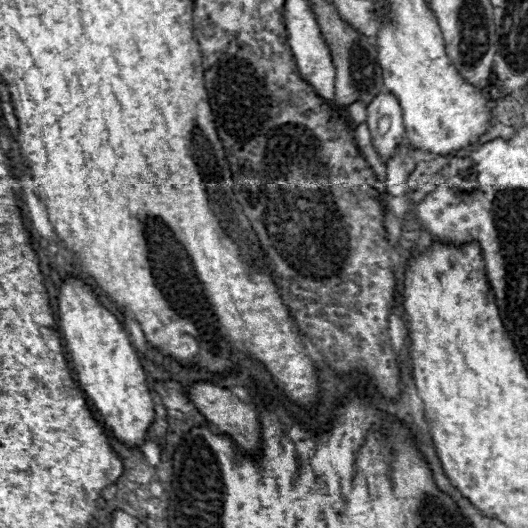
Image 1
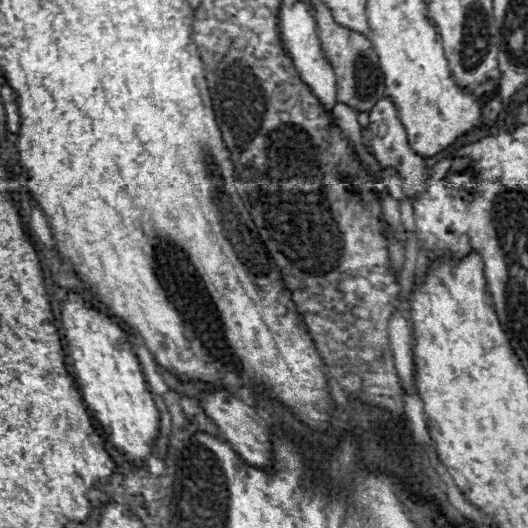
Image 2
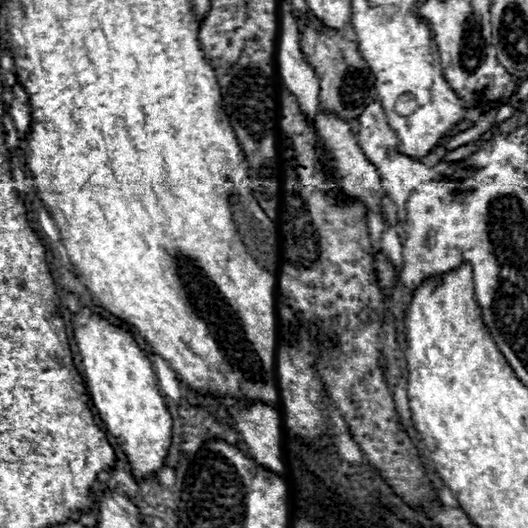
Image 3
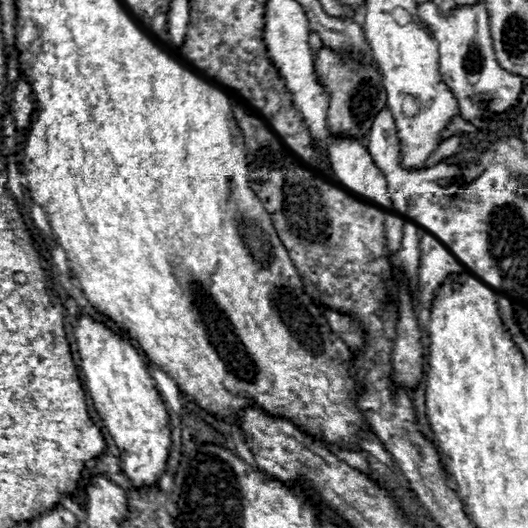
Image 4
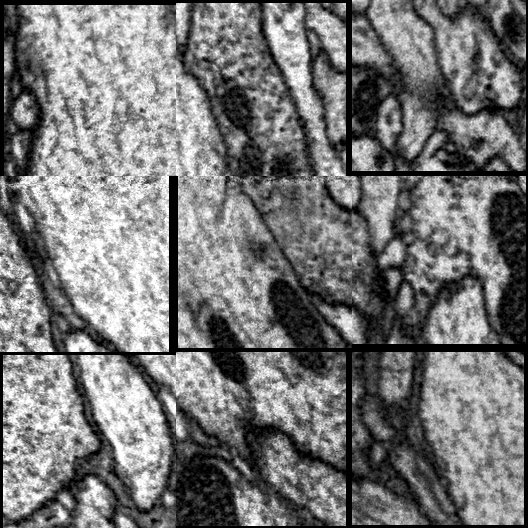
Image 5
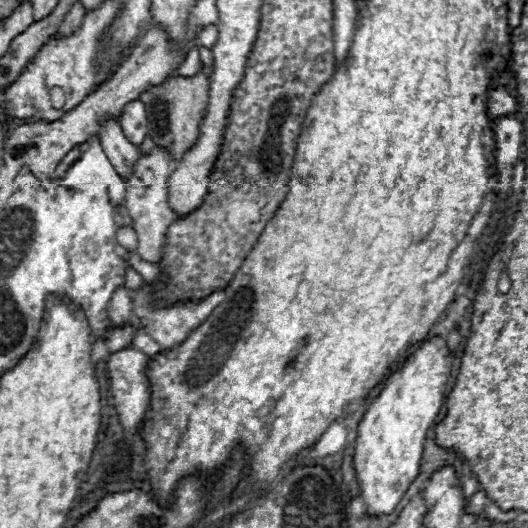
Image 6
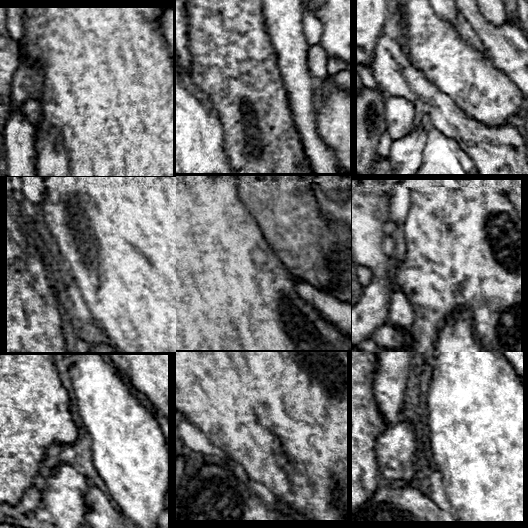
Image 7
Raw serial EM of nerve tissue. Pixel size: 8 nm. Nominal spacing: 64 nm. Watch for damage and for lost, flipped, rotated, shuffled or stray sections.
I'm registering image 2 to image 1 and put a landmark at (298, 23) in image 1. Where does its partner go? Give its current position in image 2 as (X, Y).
(298, 23)

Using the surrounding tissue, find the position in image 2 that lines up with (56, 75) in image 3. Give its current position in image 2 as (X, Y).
(48, 75)

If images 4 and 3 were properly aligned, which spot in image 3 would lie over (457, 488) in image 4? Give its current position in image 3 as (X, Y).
(447, 491)

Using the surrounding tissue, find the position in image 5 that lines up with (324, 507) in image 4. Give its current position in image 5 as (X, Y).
(313, 511)

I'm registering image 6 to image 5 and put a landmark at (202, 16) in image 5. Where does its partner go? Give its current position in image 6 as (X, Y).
(318, 14)

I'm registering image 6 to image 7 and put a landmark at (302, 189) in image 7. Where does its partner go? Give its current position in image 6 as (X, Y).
(223, 191)

